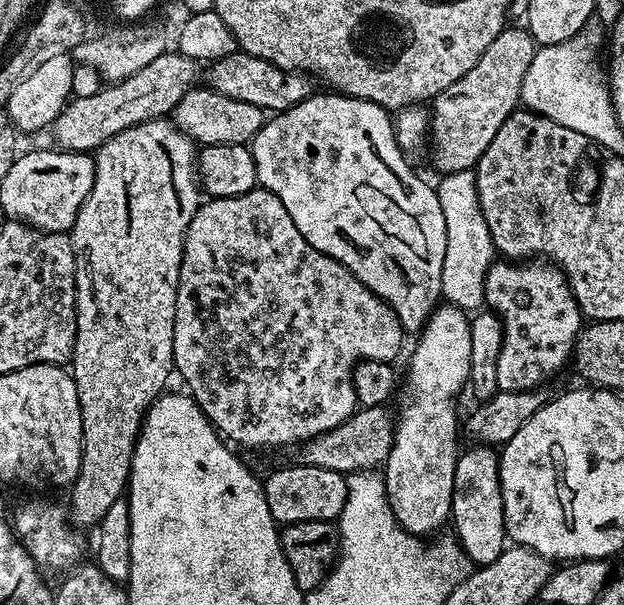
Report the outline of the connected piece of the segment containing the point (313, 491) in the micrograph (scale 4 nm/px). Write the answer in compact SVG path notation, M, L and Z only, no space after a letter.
M304 462L296 463L290 468L277 468L269 477L264 477L263 487L271 518L281 526L308 520L336 521L347 502L346 477L335 470L323 470Z

